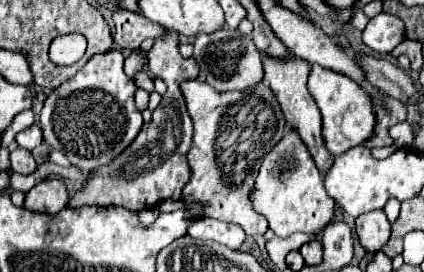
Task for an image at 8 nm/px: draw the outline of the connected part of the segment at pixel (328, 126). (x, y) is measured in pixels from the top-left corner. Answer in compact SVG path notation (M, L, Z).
M311 65L309 93L313 95L317 107L323 115L323 137L325 137L327 149L335 157L355 145L363 145L373 135L373 127L375 127L373 103L367 95L367 91L363 87L359 87L353 79L349 79L341 73L329 71L321 65Z

